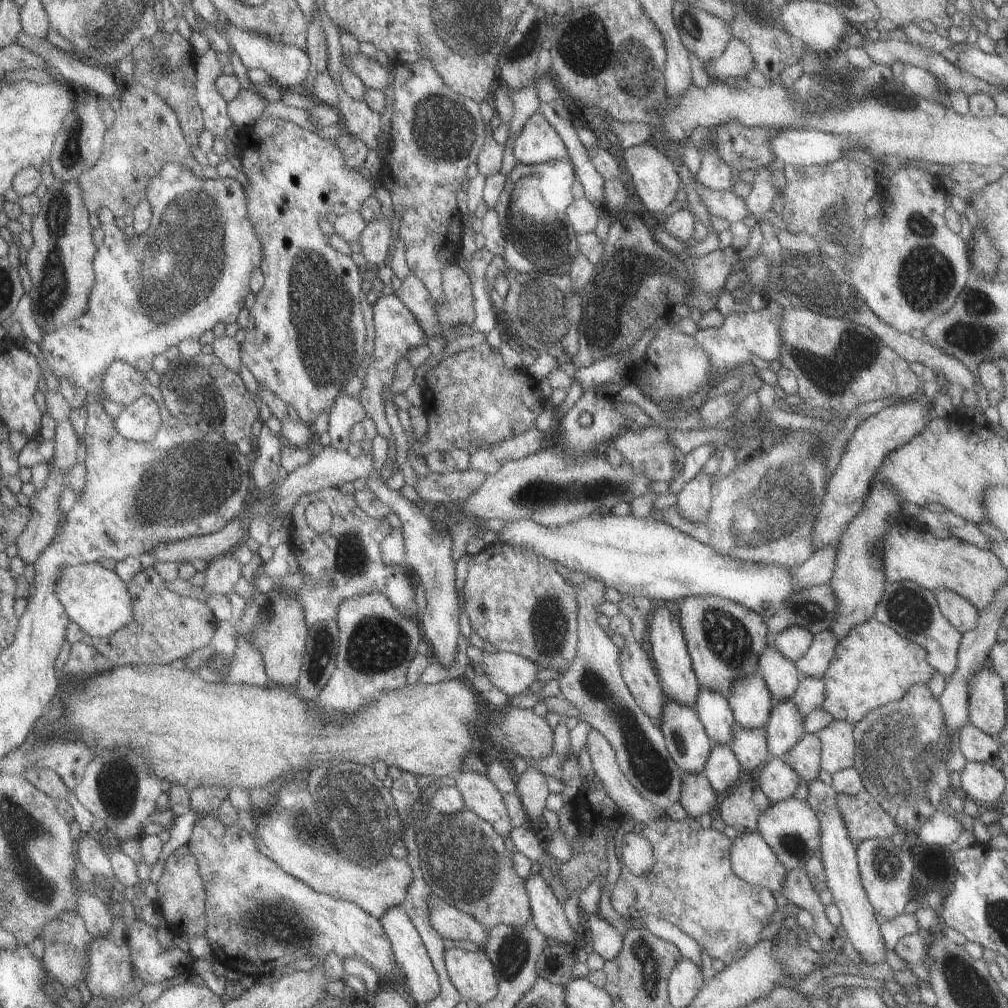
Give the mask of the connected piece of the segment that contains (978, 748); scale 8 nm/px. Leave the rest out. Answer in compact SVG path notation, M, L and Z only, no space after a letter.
M969 722L963 724L960 732L960 750L967 761L990 763L1002 770L1004 764L1002 761L997 761L998 748L1000 748L1000 742L996 737L978 730Z

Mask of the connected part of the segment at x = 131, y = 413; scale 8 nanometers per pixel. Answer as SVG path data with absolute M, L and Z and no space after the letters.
M142 396L126 406L114 420L116 430L134 441L152 442L163 424L163 410L152 396Z

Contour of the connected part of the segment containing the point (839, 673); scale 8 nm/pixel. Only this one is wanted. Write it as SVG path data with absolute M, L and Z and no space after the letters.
M872 617L859 625L854 625L850 632L839 640L828 668L823 674L825 693L821 709L831 714L834 719L854 725L873 708L900 700L912 685L927 684L934 673L935 670L928 664L927 652L921 646L900 636L895 630Z

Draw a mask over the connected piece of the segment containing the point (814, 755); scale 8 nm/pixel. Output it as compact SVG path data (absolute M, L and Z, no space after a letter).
M805 732L781 757L801 776L802 782L810 784L818 777L821 769L821 742L818 733Z

